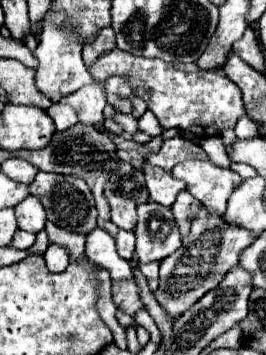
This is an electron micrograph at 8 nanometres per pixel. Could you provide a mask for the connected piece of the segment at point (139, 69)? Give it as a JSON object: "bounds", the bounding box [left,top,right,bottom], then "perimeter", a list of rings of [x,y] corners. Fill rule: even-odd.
{"bounds":[89,49,245,137],"perimeter":[[[113,49],[111,53],[99,57],[95,65],[89,67],[89,73],[95,81],[105,81],[113,75],[125,77],[135,95],[139,95],[149,105],[149,111],[155,113],[163,129],[175,127],[197,137],[215,137],[225,129],[235,129],[237,121],[245,115],[241,89],[221,69],[201,71],[195,63],[167,63]]]}

